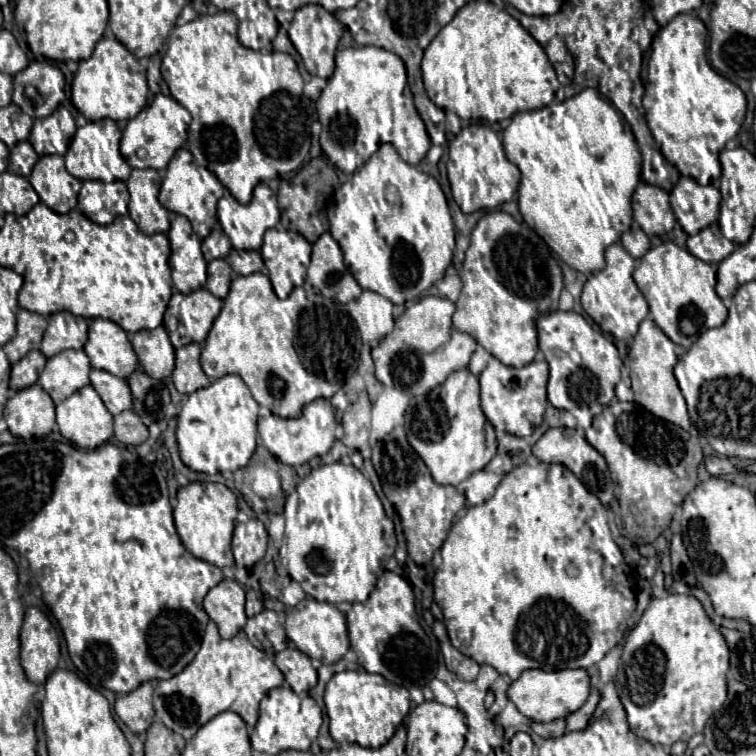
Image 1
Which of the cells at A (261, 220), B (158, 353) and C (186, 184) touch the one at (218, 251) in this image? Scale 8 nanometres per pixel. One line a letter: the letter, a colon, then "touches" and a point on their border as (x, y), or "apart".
A: touches (225, 234)
B: apart
C: touches (210, 231)

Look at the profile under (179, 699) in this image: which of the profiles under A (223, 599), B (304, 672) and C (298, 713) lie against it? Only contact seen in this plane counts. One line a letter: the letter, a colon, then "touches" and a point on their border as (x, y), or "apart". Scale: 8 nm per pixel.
A: touches (220, 633)
B: touches (280, 670)
C: touches (261, 700)

